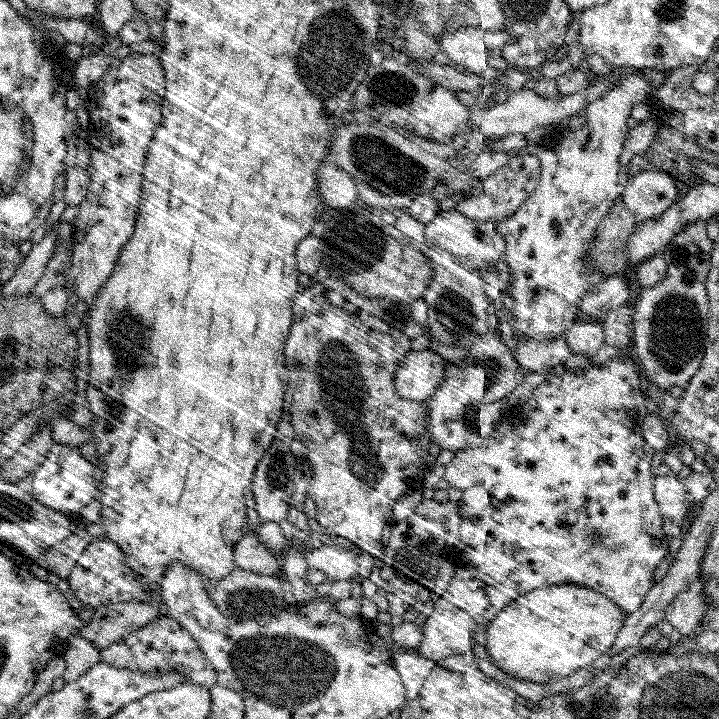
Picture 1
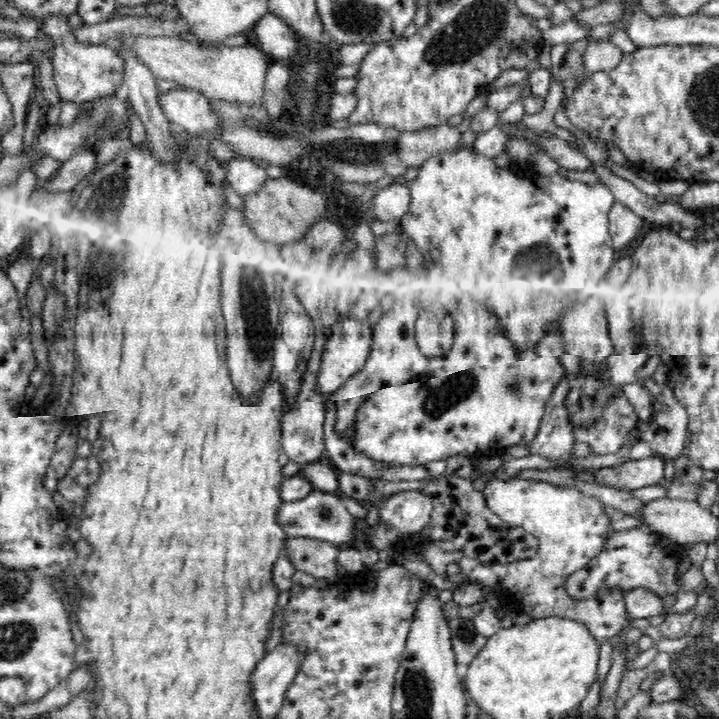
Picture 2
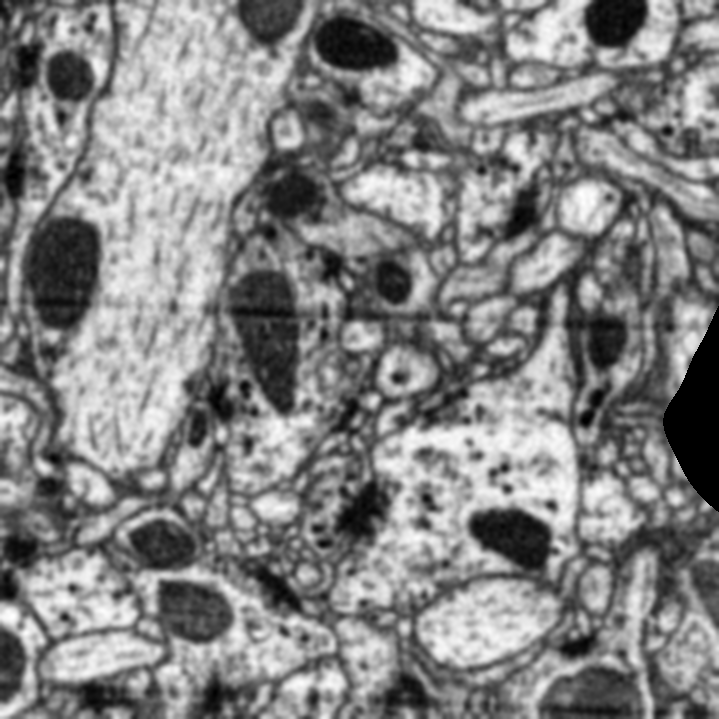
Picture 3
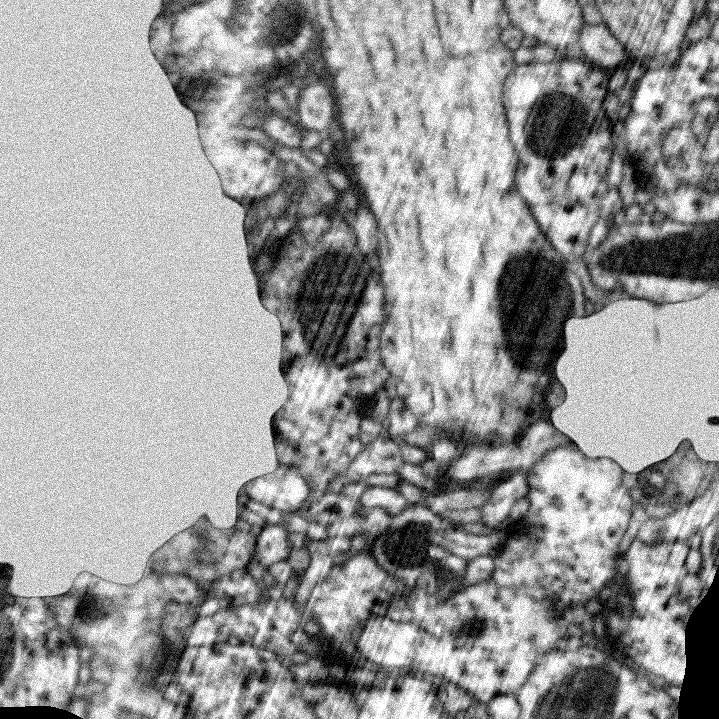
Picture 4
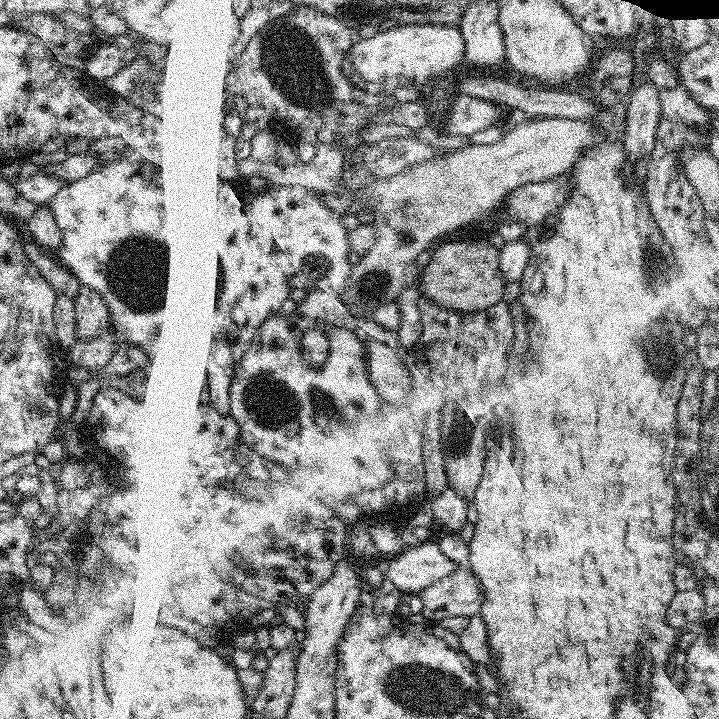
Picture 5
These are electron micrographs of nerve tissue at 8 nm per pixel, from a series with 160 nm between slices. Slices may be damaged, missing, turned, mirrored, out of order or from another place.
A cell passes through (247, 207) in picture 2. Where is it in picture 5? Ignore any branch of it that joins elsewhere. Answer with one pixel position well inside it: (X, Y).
(463, 277)

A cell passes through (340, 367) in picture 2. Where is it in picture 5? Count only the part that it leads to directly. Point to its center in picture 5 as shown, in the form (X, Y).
(386, 374)

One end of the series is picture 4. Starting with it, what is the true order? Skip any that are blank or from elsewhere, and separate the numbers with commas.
4, 3, 1, 5, 2

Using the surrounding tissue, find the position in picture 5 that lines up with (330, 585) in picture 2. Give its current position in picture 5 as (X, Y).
(421, 628)

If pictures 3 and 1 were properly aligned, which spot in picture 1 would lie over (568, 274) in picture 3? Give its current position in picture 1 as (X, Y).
(636, 275)

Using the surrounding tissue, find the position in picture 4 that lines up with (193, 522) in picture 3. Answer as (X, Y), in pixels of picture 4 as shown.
(381, 512)

